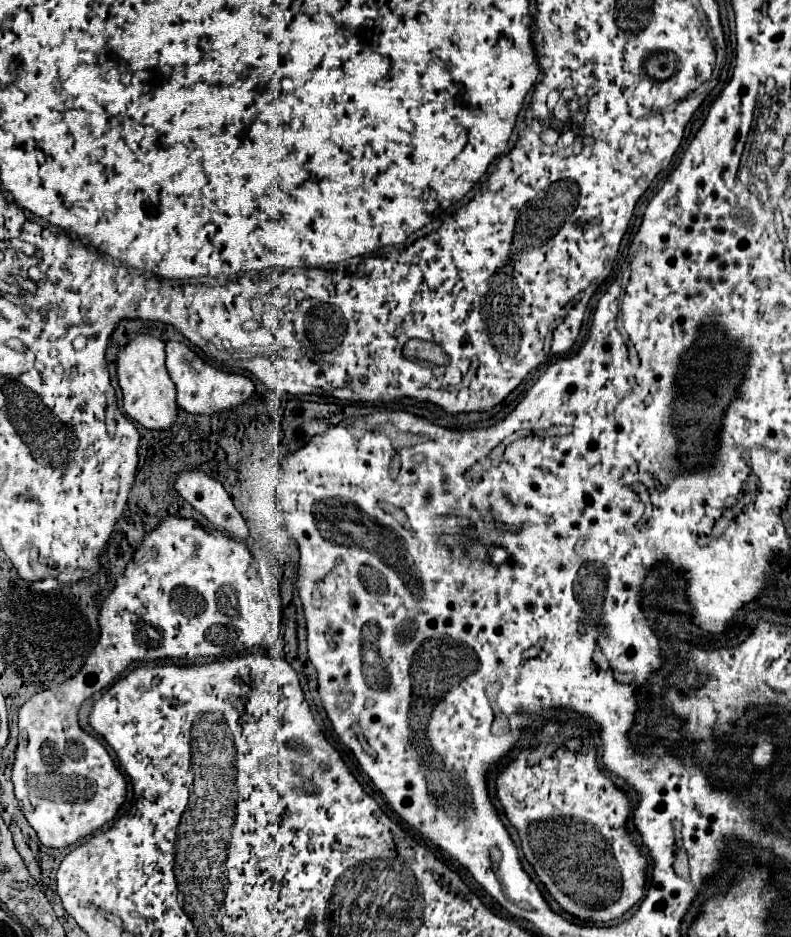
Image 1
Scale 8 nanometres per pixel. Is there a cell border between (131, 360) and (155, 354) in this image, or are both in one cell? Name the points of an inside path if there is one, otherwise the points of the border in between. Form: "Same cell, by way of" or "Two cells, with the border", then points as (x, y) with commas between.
Same cell, by way of (153, 351)

